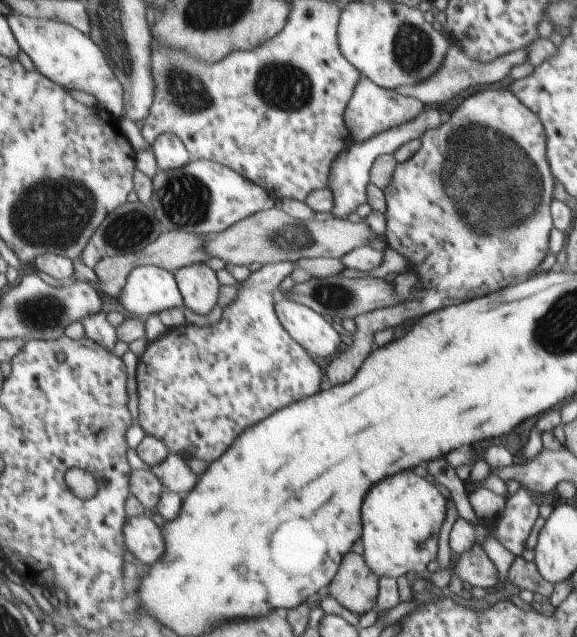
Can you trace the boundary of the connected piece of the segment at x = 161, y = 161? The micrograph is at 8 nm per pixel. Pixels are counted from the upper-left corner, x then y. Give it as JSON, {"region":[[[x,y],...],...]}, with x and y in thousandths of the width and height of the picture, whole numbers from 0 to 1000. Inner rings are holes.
{"region":[[[281,209],[267,226],[262,226],[270,254],[281,267],[302,268],[315,265],[329,256],[331,245],[321,226],[298,209]]]}

